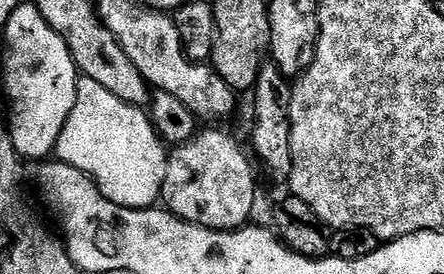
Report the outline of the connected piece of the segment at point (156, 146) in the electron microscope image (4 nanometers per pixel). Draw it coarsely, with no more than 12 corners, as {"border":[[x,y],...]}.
{"border":[[79,76],[56,157],[112,203],[161,198],[149,116]]}

